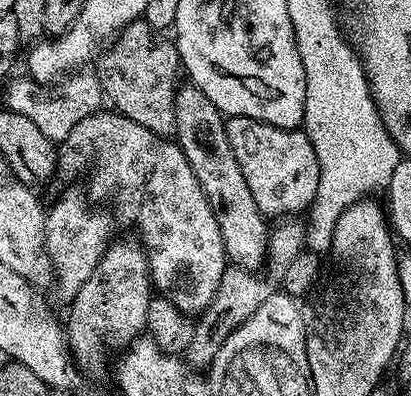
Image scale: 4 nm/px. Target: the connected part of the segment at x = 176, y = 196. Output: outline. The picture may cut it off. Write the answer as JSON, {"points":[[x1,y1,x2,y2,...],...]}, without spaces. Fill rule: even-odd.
{"points":[[117,110,106,111,93,112,84,118,84,122,76,122,76,126,72,126,68,136,57,145,57,167,67,168,70,172,77,168,94,167,90,172,89,195,111,196,117,219,131,224,138,231,136,239,146,251,151,285,182,312,201,314,220,286,220,278,228,266,228,257,220,226,200,190,200,182,196,182,196,174,192,174,192,166,188,166,188,158,184,158,177,143,132,122]]}

